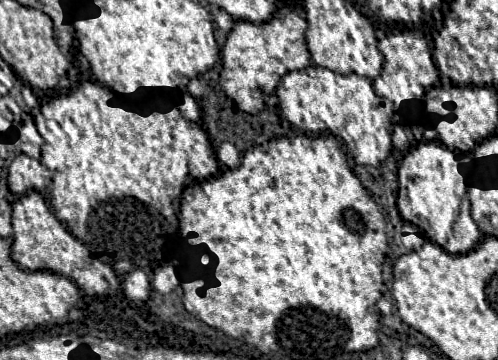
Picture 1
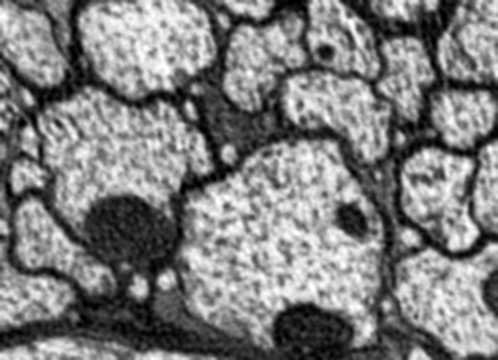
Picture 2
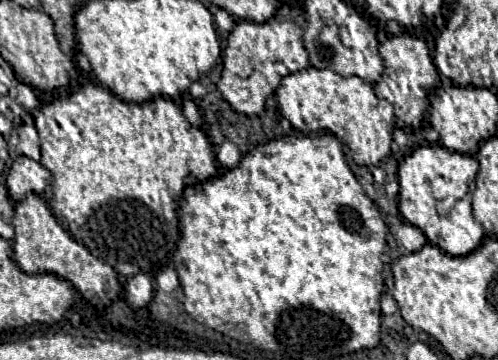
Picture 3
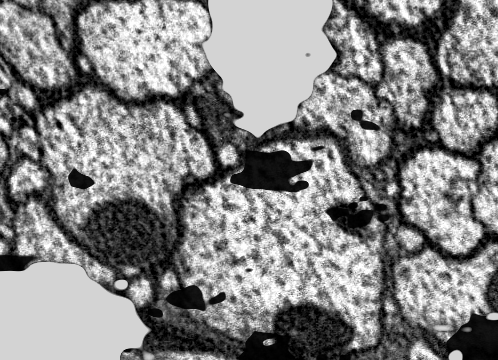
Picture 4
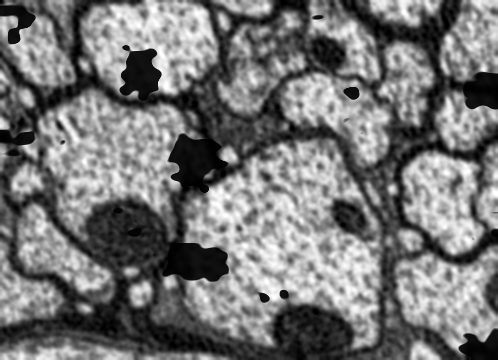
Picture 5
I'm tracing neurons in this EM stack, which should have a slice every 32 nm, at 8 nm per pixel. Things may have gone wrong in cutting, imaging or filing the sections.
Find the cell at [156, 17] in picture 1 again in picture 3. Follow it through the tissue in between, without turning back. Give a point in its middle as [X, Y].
[142, 45]

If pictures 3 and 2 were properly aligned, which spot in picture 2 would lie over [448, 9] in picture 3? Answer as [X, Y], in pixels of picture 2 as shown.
[448, 9]

